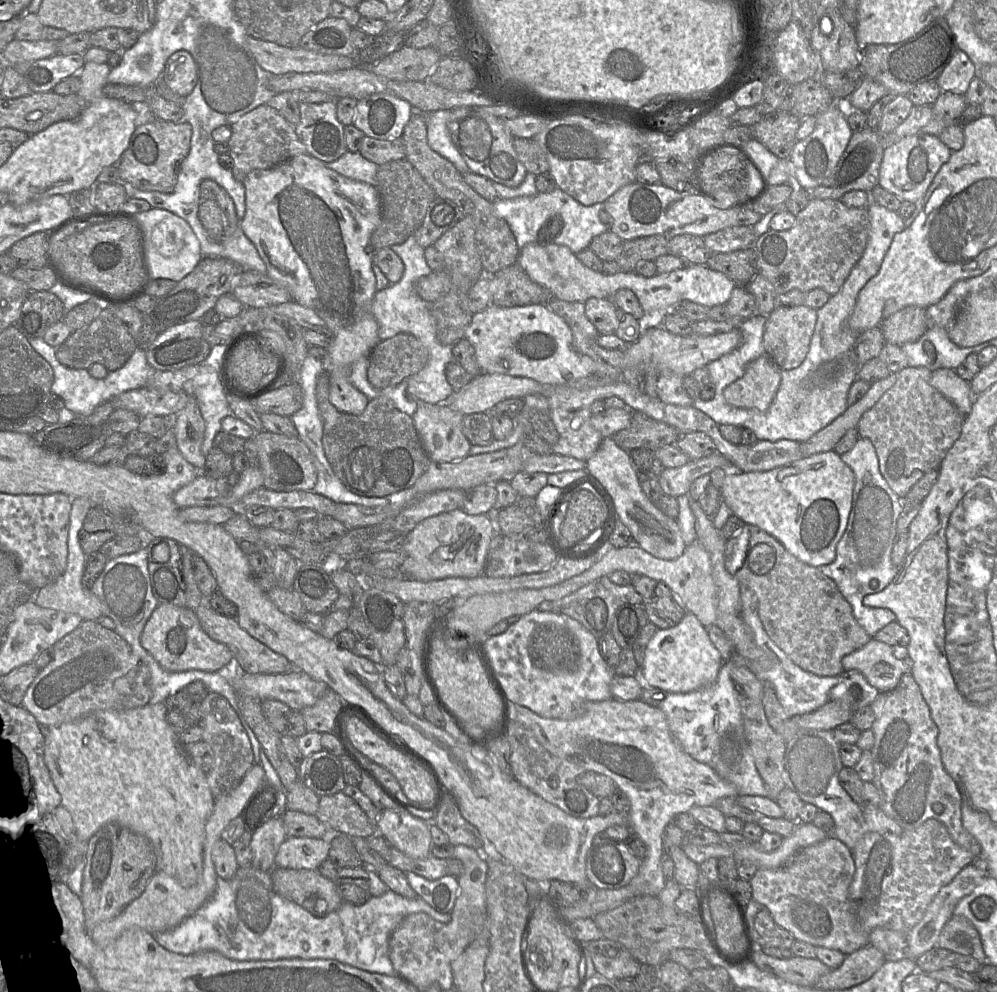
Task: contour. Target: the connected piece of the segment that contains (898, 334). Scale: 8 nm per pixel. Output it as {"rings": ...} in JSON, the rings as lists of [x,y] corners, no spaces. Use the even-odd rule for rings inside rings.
{"rings":[[[907,306],[883,320],[880,327],[886,343],[902,346],[908,342],[915,342],[928,329],[926,308]]]}

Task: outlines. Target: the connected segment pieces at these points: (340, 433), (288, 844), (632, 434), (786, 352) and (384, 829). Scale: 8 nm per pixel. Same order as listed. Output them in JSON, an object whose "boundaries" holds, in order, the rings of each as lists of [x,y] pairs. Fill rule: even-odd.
{"boundaries":[[[[325,371],[318,378],[316,398],[323,419],[323,449],[335,475],[343,485],[355,494],[367,497],[383,497],[414,485],[430,464],[427,452],[414,426],[413,418],[400,411],[385,396],[369,400],[362,413],[354,415],[338,411],[329,399],[330,376]]],[[[288,837],[275,856],[275,866],[294,870],[317,870],[328,858],[330,849],[327,838]]],[[[633,412],[630,425],[612,437],[621,449],[631,452],[639,448],[658,450],[673,445],[681,437],[681,433],[664,422],[641,412]]],[[[808,306],[779,307],[767,316],[763,333],[765,353],[783,370],[798,367],[805,359],[817,320],[817,310]]],[[[400,808],[379,812],[376,830],[394,847],[415,859],[430,856],[430,823]]]]}

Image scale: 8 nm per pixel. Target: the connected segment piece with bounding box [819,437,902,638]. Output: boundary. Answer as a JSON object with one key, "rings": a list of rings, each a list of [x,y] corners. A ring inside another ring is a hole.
{"rings":[[[859,437],[851,450],[839,456],[855,475],[852,507],[847,527],[836,547],[835,560],[819,569],[836,583],[851,605],[856,621],[872,638],[897,619],[889,609],[865,607],[863,599],[884,590],[898,574],[899,567],[893,564],[891,555],[898,536],[897,521],[902,512],[902,499],[881,475],[875,448],[868,438]]]}

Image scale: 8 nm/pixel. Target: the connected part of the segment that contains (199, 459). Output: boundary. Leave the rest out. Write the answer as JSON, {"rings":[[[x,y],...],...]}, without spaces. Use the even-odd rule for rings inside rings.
{"rings":[[[191,397],[187,405],[177,414],[176,448],[197,469],[203,469],[206,463],[206,456],[201,450],[205,429],[200,408],[196,400]]]}

